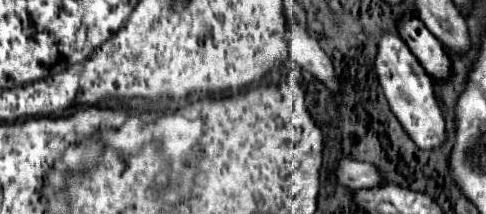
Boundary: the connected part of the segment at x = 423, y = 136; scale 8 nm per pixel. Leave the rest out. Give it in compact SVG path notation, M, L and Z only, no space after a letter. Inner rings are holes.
M382 31L378 37L378 53L374 59L376 75L382 85L382 91L390 103L390 109L400 119L402 127L414 139L420 149L434 149L444 141L444 119L440 115L438 103L434 99L432 79L420 65L420 61L410 53L406 43L388 31Z

